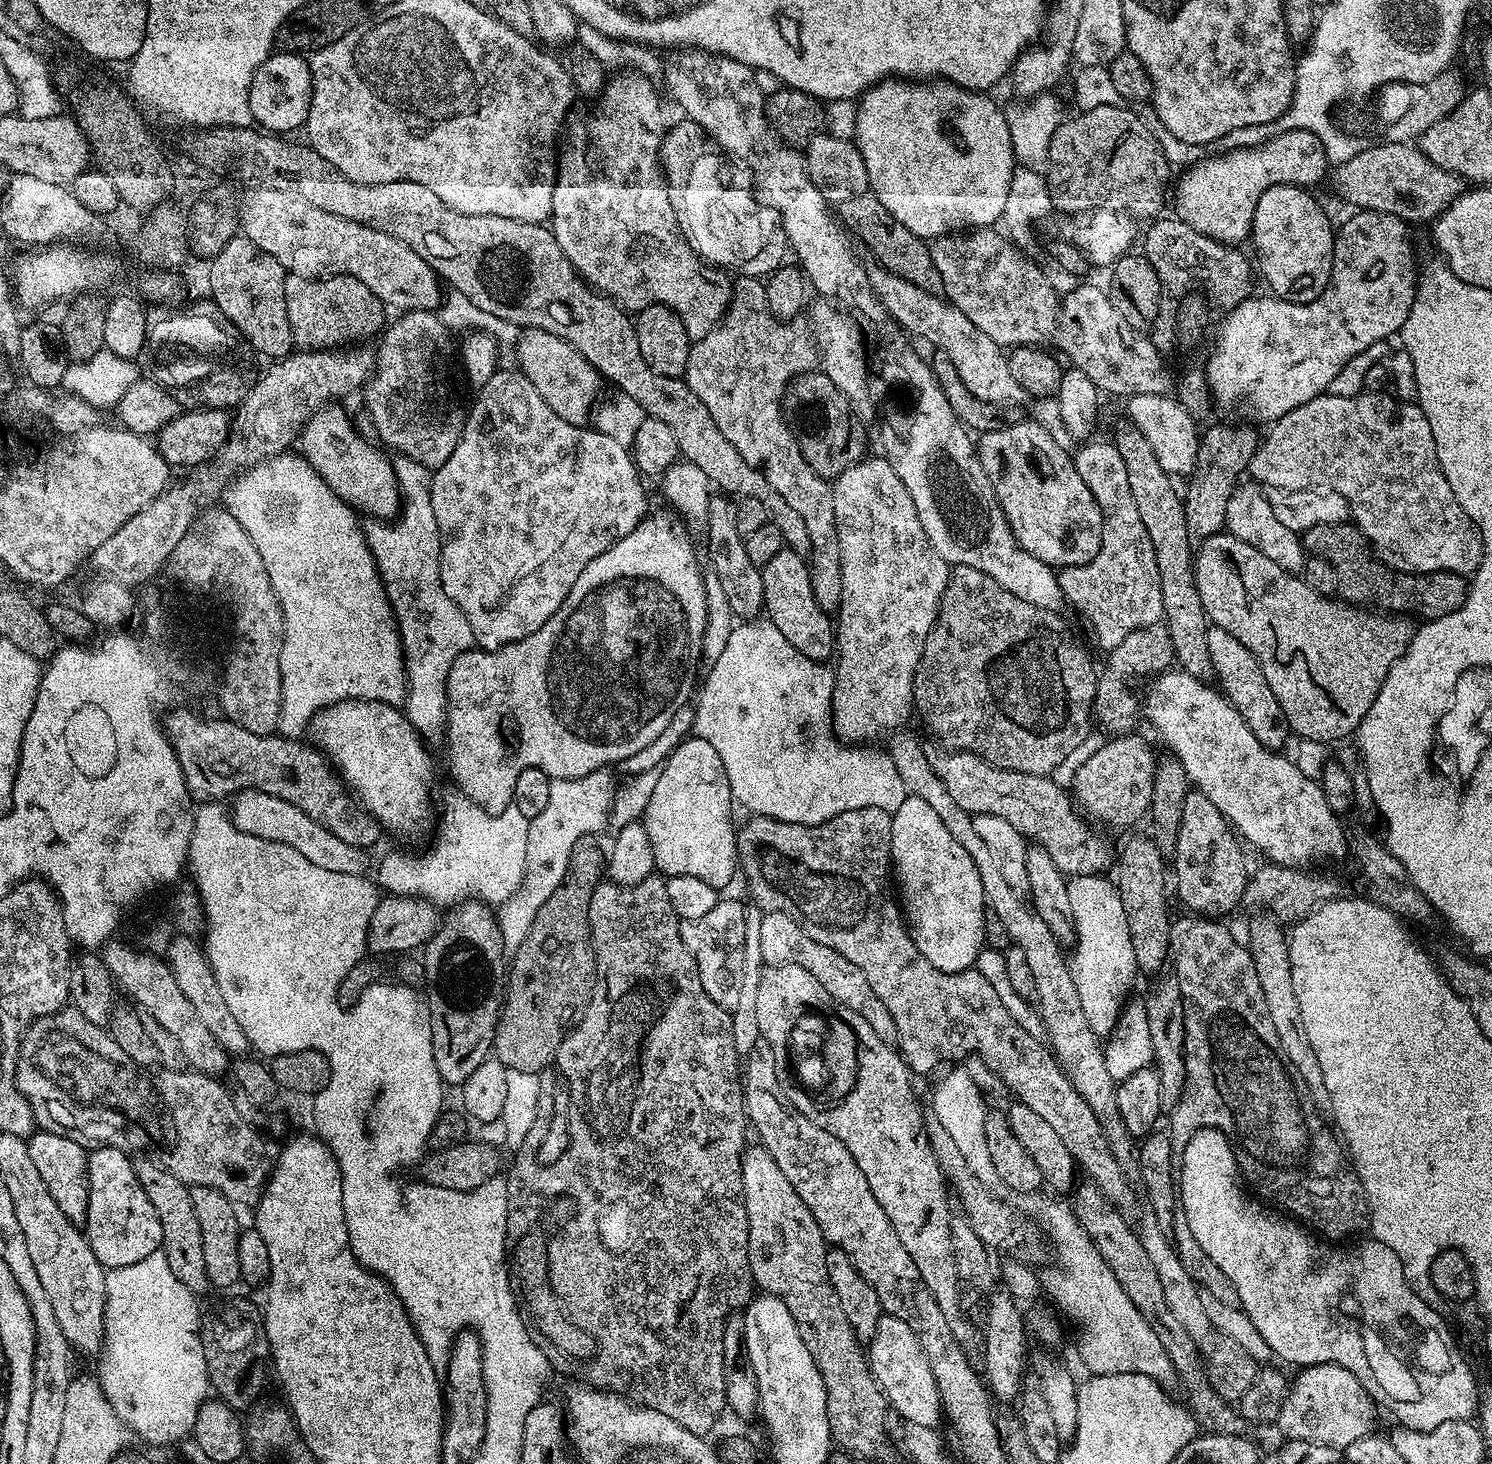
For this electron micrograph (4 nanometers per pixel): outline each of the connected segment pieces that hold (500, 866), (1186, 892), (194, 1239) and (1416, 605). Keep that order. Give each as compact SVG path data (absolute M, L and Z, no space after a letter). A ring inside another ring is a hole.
M459 794L453 796L453 800L444 804L440 833L432 844L432 852L416 857L408 852L390 853L377 866L375 883L389 896L420 897L440 910L468 901L502 905L515 894L522 882L527 834L524 830L499 832L492 828L493 813Z
M1195 790L1189 791L1186 802L1182 806L1182 822L1178 826L1176 839L1176 880L1174 876L1174 892L1180 895L1180 900L1185 904L1187 911L1209 918L1223 917L1223 912L1231 910L1235 904L1239 905L1244 898L1244 891L1250 879L1250 867L1244 861L1244 852L1240 849L1241 841L1228 819L1206 798L1206 794Z
M137 1155L133 1159L134 1174L146 1190L146 1198L150 1198L150 1206L154 1206L154 1214L158 1214L158 1222L162 1222L162 1250L166 1254L166 1262L170 1262L170 1270L174 1270L174 1278L185 1284L191 1292L203 1294L209 1291L206 1274L206 1258L202 1258L202 1230L198 1230L198 1214L194 1214L194 1202L190 1202L189 1185L183 1184L174 1174L170 1174L155 1159Z
M1355 523L1347 524L1327 524L1326 526L1310 526L1310 530L1302 533L1302 543L1313 556L1320 556L1330 566L1334 566L1334 571L1338 573L1338 586L1340 587L1339 599L1357 606L1367 606L1372 610L1383 609L1388 614L1412 614L1408 612L1416 611L1418 615L1424 616L1425 621L1437 620L1454 610L1458 610L1466 602L1470 591L1470 584L1463 576L1457 572L1398 572L1395 568L1381 562L1376 553L1372 550L1372 545L1368 539L1360 533L1360 529Z

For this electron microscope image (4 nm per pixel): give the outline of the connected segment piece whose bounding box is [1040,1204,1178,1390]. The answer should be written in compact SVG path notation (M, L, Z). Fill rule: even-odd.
M1048 1204L1040 1212L1040 1220L1056 1247L1056 1256L1060 1259L1060 1268L1052 1268L1046 1276L1046 1284L1052 1287L1052 1296L1073 1316L1080 1320L1084 1327L1084 1337L1080 1340L1080 1360L1089 1369L1093 1376L1109 1376L1110 1374L1146 1374L1154 1382L1158 1382L1166 1390L1177 1387L1174 1362L1170 1362L1170 1354L1166 1354L1166 1346L1162 1346L1158 1334L1154 1334L1154 1326L1146 1322L1146 1318L1134 1306L1130 1300L1130 1294L1126 1294L1114 1270L1102 1258L1102 1254L1094 1246L1094 1242L1086 1234L1086 1230L1080 1225L1080 1219L1071 1207L1064 1204Z

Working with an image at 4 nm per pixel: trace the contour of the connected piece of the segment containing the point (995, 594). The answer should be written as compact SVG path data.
M955 565L948 575L947 588L943 592L943 600L940 603L939 614L936 617L936 625L930 630L926 638L926 646L922 650L920 665L916 671L916 681L912 698L915 711L920 712L924 720L932 720L928 724L931 735L938 741L941 736L944 739L940 741L945 749L955 750L957 752L972 752L976 756L983 758L987 764L992 764L996 768L1005 768L1014 770L1022 774L1034 774L1035 776L1047 776L1052 774L1060 762L1065 761L1069 753L1075 749L1094 728L1094 705L1098 699L1096 693L1096 672L1092 669L1092 660L1076 645L1076 640L1072 637L1070 629L1064 625L1063 615L1046 611L1042 607L1034 606L1033 603L1025 602L1022 598L1015 597L1005 587L999 586L994 578L988 574L983 574L972 566Z

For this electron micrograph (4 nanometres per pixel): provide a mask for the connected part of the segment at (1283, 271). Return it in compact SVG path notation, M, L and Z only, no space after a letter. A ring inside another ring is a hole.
M1294 185L1270 186L1262 198L1259 198L1257 209L1254 210L1250 244L1256 247L1255 259L1258 261L1258 272L1264 275L1268 283L1267 291L1282 300L1295 304L1305 304L1326 290L1330 270L1332 269L1332 242L1334 239L1334 224L1328 221L1324 208L1311 196L1307 187Z

